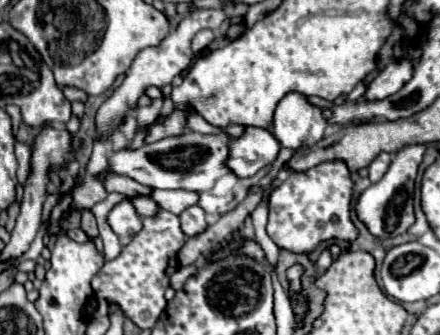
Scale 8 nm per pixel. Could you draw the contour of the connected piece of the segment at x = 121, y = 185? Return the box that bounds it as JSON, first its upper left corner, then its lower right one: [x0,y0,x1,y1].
[102,173,152,197]

